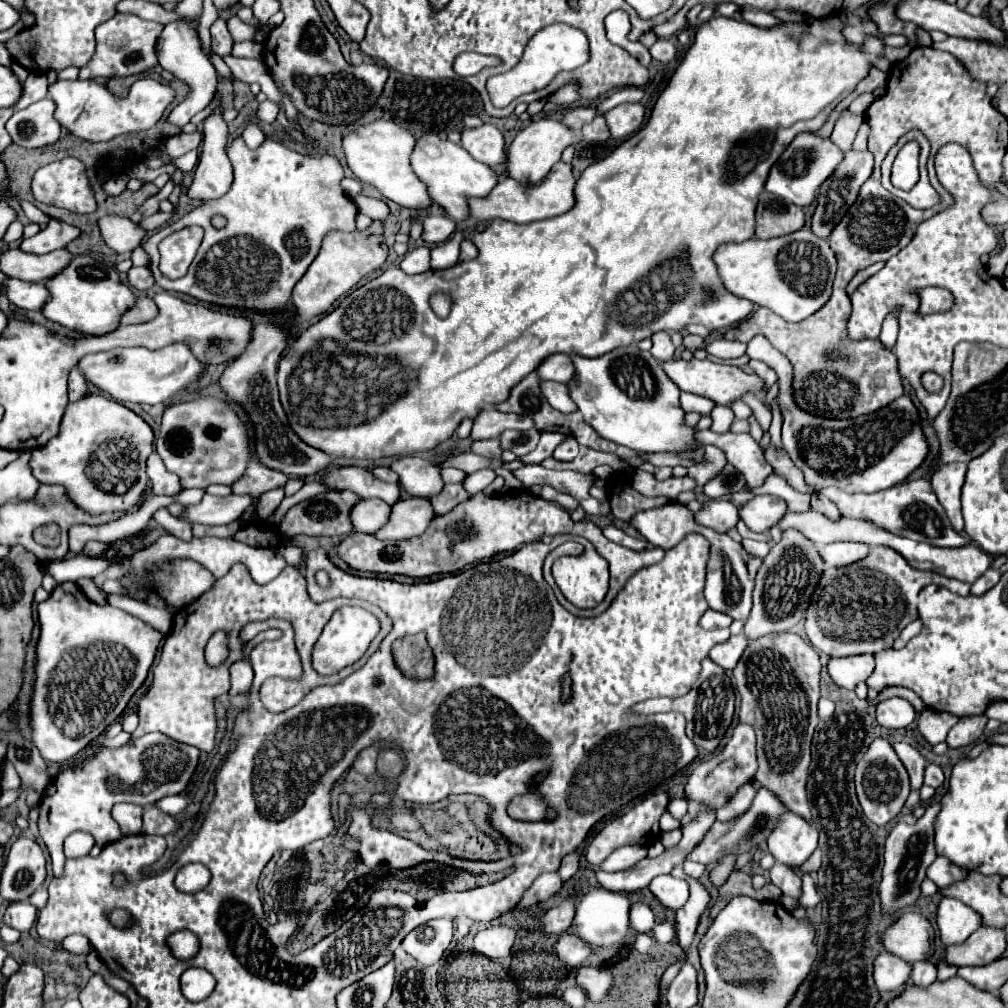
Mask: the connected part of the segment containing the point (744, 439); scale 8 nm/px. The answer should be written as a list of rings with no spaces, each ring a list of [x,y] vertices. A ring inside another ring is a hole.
[[[700,430],[696,436],[702,444],[714,444],[720,448],[726,454],[726,460],[744,474],[750,488],[764,484],[764,480],[772,474],[772,466],[766,462],[760,444],[750,434],[736,434],[730,430],[716,434],[712,430]]]

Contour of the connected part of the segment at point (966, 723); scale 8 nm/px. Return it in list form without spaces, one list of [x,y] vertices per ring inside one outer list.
[[[984,714],[960,718],[960,722],[946,736],[948,748],[962,748],[962,746],[968,746],[968,744],[974,744],[976,740],[980,740],[984,736],[986,722],[988,722],[988,718]]]

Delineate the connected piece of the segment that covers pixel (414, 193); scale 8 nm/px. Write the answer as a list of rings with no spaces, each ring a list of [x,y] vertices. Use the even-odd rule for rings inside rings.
[[[376,120],[366,126],[352,128],[342,142],[348,166],[358,180],[372,184],[384,198],[396,202],[398,206],[428,208],[434,200],[430,200],[426,184],[412,172],[410,166],[410,154],[414,150],[414,144],[416,138],[392,120]]]

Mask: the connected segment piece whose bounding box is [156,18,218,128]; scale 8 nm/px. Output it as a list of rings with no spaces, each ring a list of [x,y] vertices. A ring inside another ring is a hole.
[[[182,18],[182,20],[176,20],[176,22],[170,22],[164,26],[160,38],[158,38],[158,60],[162,64],[164,70],[170,70],[176,78],[184,80],[188,86],[190,86],[190,94],[186,96],[184,102],[180,102],[168,116],[168,122],[182,128],[184,124],[190,122],[190,118],[194,114],[198,114],[200,110],[204,110],[214,92],[216,92],[216,82],[218,82],[218,76],[216,76],[216,70],[212,66],[212,62],[208,62],[206,54],[202,52],[202,44],[200,44],[200,36],[196,32],[196,28],[192,26],[192,18]]]

